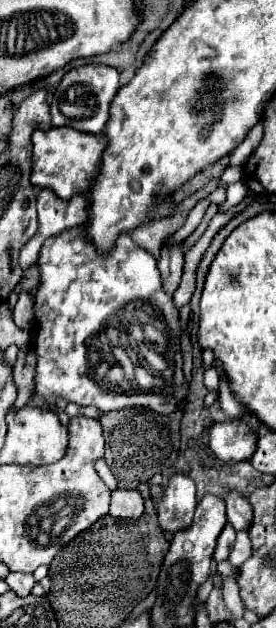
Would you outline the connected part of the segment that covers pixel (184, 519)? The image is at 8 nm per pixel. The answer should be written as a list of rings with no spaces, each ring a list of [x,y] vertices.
[[[174,473],[158,507],[158,521],[166,533],[176,533],[190,527],[196,509],[194,481],[184,473]]]

